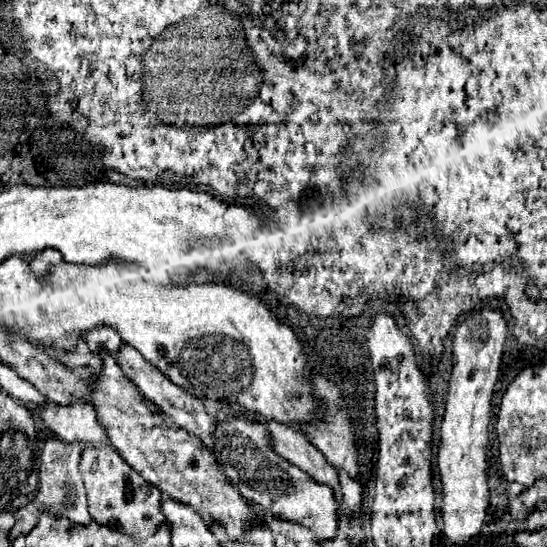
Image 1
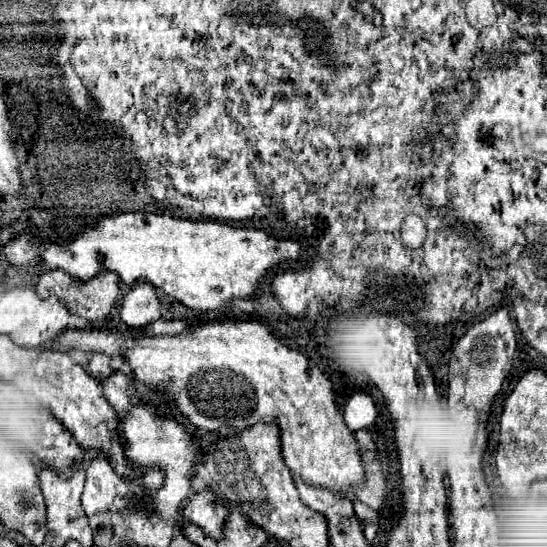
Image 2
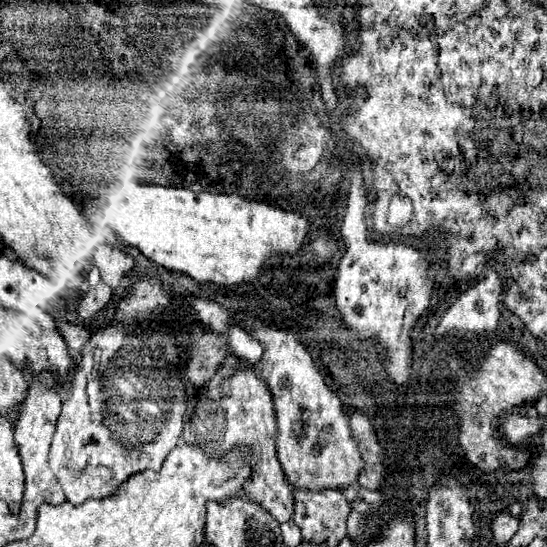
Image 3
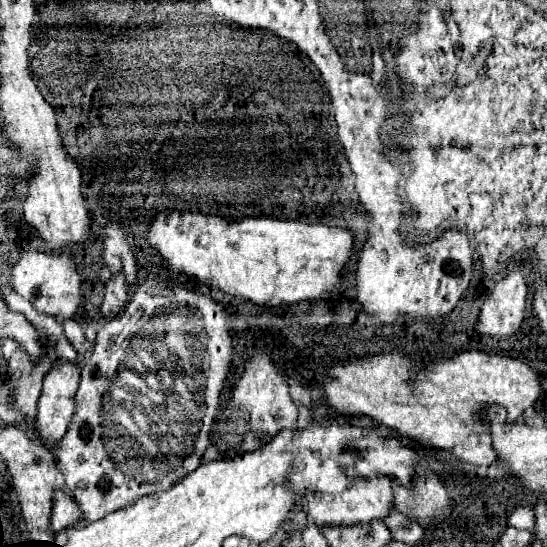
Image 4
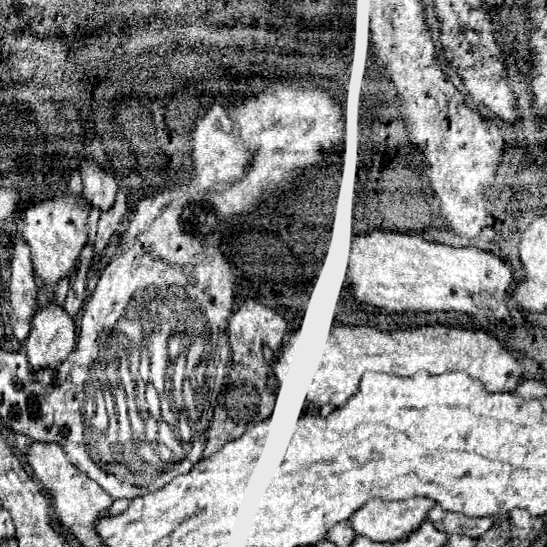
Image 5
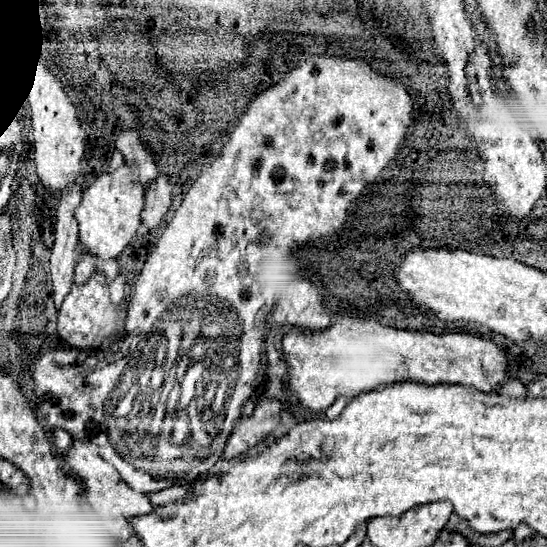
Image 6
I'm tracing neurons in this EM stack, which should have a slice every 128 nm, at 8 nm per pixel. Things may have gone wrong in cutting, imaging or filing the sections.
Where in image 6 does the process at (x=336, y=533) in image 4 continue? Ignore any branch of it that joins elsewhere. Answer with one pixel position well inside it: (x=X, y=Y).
(x=448, y=546)

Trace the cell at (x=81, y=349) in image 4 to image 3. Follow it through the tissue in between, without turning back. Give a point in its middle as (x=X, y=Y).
(x=75, y=337)

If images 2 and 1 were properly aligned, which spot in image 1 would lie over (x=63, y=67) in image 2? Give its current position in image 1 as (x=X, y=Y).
(x=63, y=31)

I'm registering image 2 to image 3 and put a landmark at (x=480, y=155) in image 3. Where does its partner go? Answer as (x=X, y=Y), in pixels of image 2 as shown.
(x=491, y=172)

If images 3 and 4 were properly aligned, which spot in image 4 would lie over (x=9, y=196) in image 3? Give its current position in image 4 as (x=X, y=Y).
(x=35, y=208)

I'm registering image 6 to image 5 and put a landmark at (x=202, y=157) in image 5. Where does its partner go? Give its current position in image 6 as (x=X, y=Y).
(x=246, y=163)

